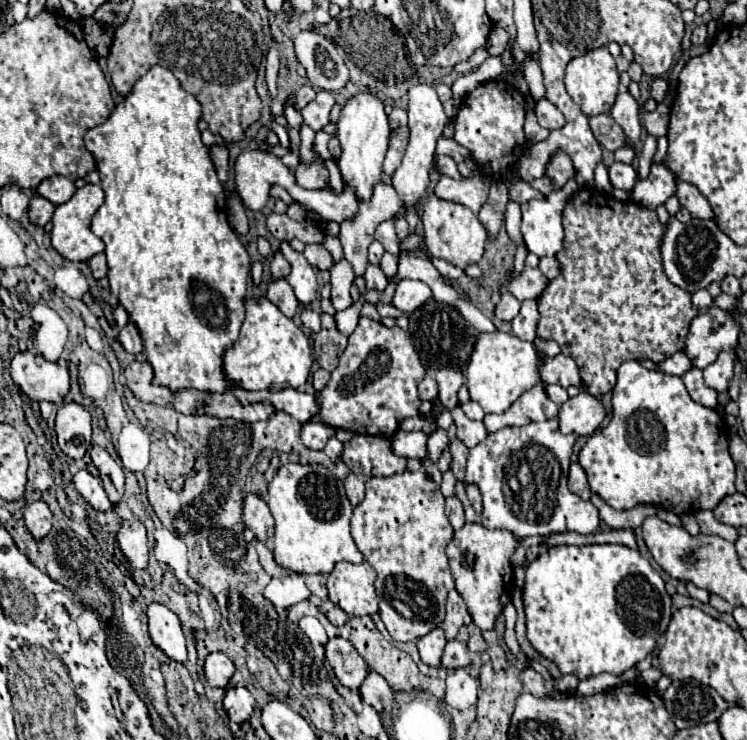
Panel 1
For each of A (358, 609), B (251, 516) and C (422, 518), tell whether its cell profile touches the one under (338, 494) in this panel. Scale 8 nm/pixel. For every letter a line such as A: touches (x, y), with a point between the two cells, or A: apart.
A: touches (347, 561)
B: touches (272, 515)
C: touches (353, 538)

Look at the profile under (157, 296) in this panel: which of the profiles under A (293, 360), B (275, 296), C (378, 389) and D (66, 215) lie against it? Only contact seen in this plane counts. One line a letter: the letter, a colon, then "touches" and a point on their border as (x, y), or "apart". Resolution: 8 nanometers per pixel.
A: touches (239, 382)
B: apart
C: touches (317, 406)
D: touches (94, 215)

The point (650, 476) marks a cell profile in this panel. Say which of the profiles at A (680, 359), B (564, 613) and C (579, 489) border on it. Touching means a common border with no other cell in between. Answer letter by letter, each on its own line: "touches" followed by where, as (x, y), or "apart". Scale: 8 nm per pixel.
A: touches (670, 374)
B: apart
C: touches (586, 477)

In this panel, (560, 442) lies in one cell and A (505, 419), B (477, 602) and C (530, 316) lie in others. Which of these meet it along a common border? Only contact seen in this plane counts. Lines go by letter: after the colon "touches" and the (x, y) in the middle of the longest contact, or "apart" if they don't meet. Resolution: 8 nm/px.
A: touches (521, 425)
B: touches (498, 529)
C: apart

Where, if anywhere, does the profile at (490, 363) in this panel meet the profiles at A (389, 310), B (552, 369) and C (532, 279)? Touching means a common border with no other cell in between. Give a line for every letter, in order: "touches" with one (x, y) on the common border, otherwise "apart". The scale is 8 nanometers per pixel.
A: apart
B: touches (538, 368)
C: apart

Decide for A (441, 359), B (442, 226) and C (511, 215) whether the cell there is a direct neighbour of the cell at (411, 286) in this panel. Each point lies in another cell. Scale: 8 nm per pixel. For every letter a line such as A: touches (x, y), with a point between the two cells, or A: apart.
A: touches (421, 304)
B: apart
C: apart

